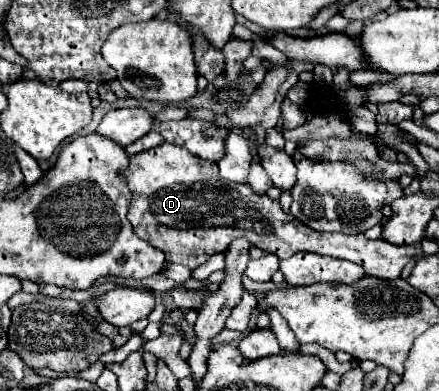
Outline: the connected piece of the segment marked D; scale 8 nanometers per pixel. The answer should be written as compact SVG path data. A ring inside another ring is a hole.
M163 143L133 155L125 179L133 195L127 219L137 237L161 249L167 263L181 263L189 269L197 269L211 255L223 253L237 237L249 239L255 247L279 259L287 259L299 251L347 259L361 265L367 275L379 279L397 279L409 261L423 257L415 245L395 247L383 239L371 241L365 235L313 231L293 215L285 215L277 201L267 195L255 195L247 183L225 183L215 163L197 159L177 145Z

